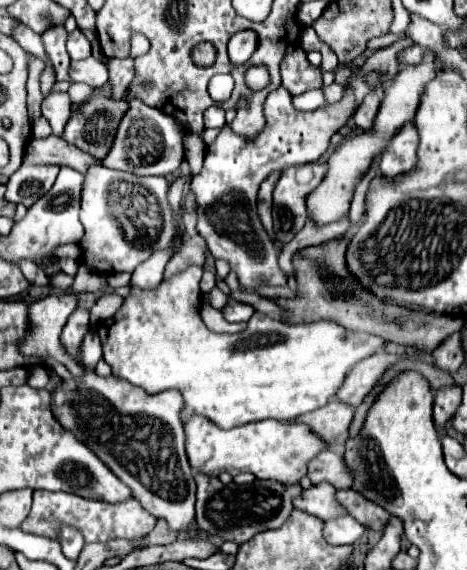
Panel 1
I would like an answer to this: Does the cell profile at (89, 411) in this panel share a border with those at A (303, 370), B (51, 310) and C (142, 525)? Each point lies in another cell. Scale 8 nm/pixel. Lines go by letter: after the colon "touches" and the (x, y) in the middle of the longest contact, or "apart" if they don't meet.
A: touches (156, 393)
B: touches (75, 378)
C: touches (145, 509)

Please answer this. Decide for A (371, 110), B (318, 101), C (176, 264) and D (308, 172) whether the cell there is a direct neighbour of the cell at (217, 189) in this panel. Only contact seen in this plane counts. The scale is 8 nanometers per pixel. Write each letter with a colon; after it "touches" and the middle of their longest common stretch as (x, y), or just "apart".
A: touches (355, 110)
B: touches (304, 109)
C: touches (196, 223)
D: touches (299, 164)

